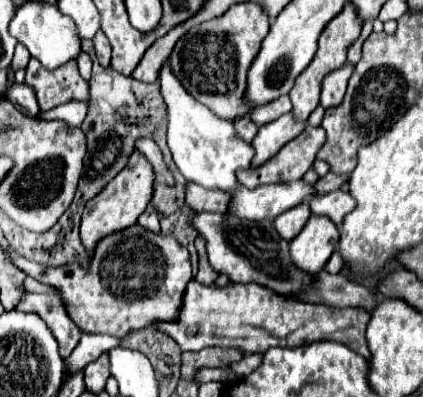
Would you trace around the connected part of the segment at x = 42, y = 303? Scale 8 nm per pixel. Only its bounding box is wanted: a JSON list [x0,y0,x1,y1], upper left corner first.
[19,294,81,358]

